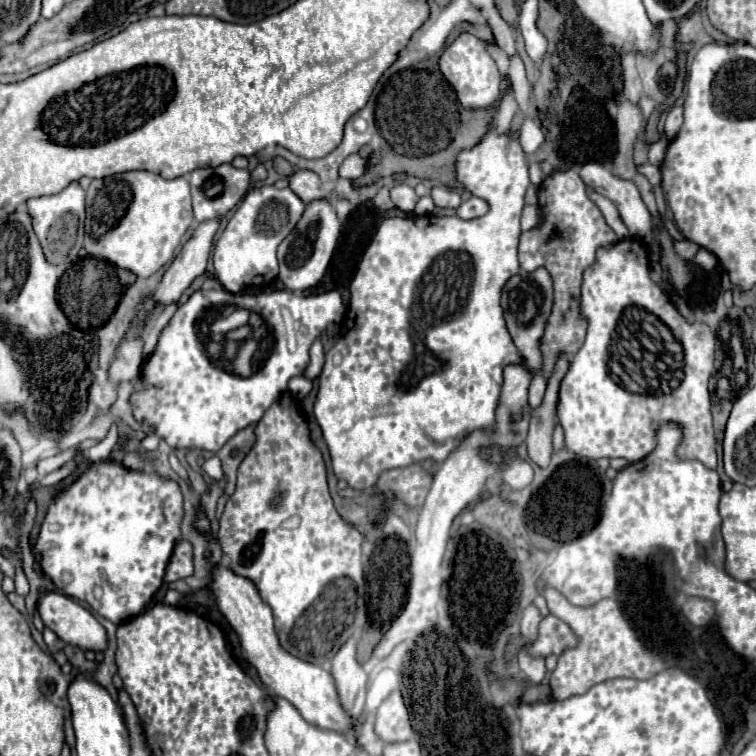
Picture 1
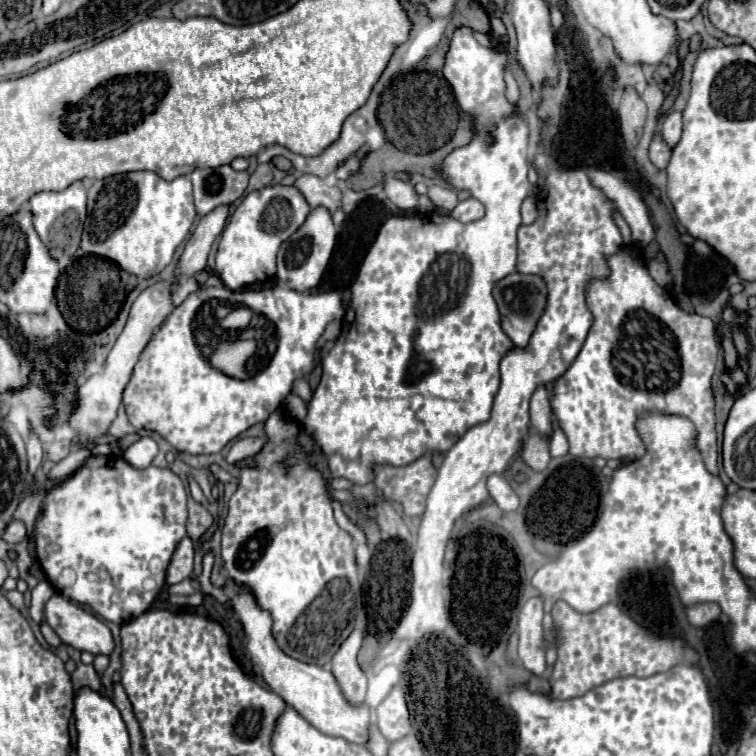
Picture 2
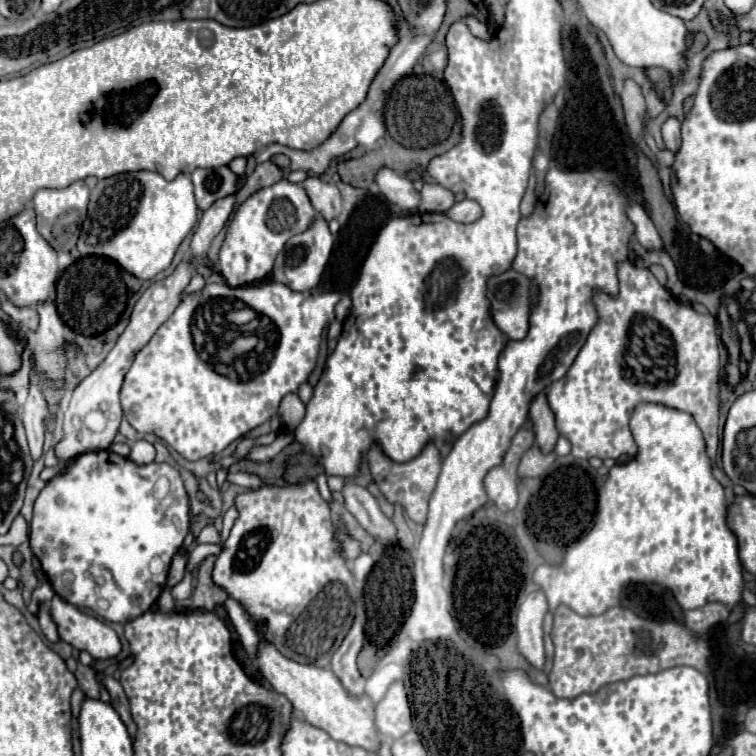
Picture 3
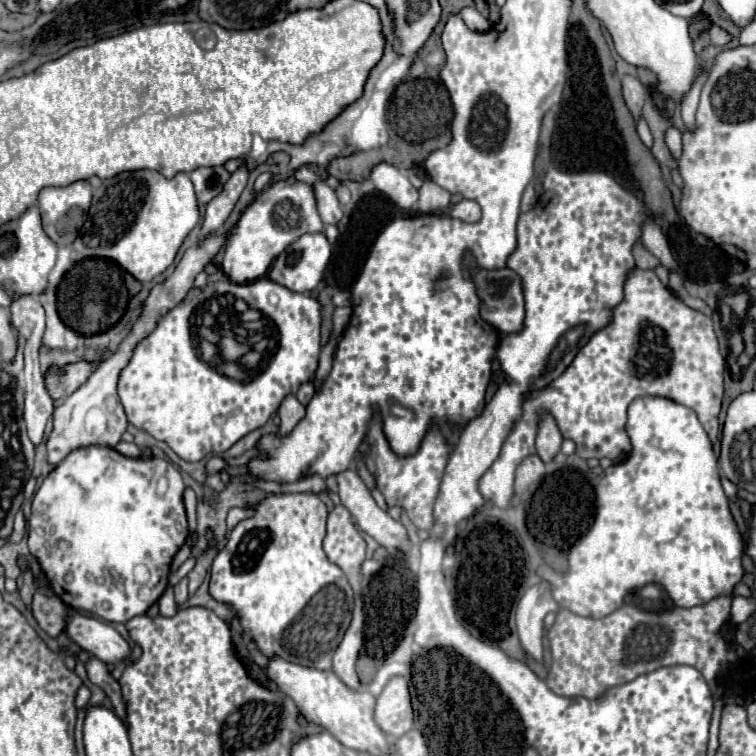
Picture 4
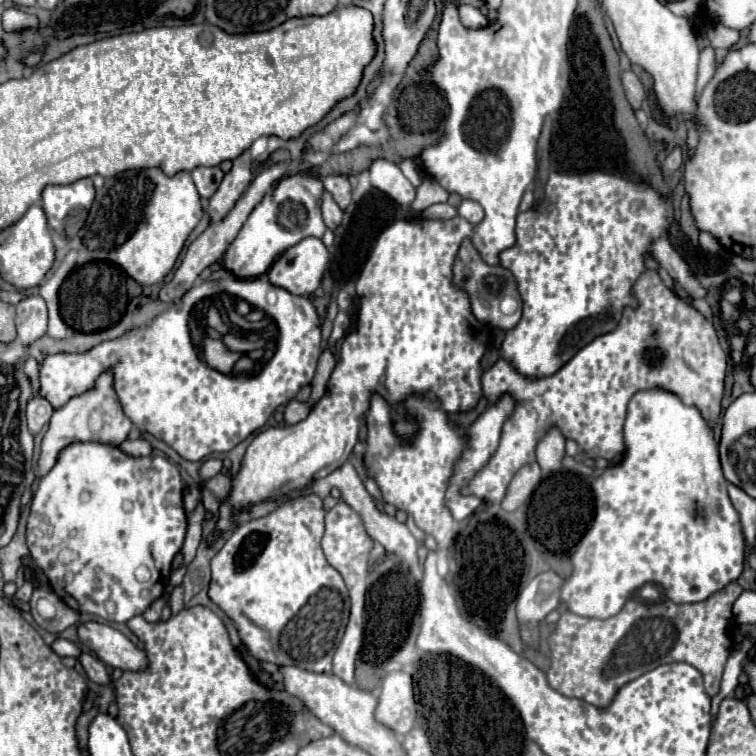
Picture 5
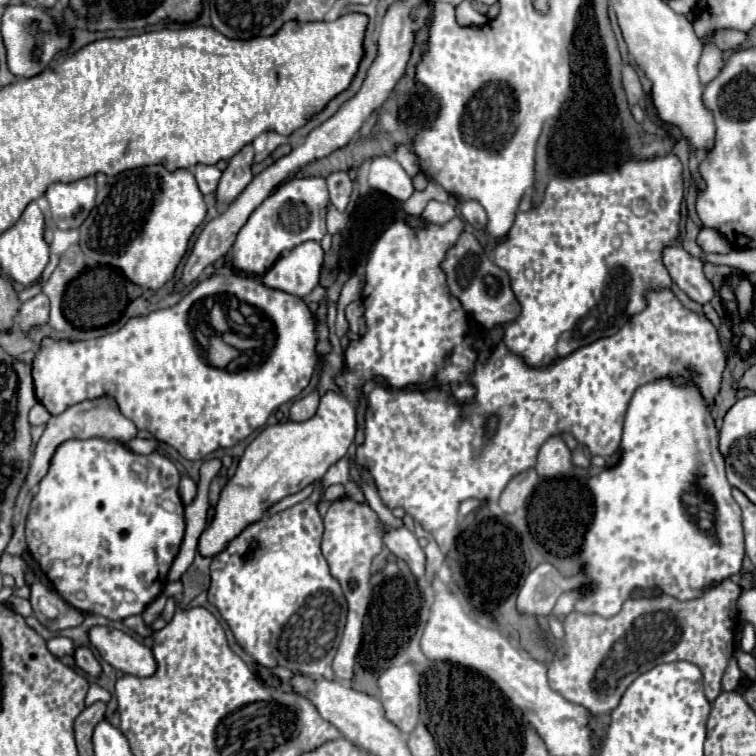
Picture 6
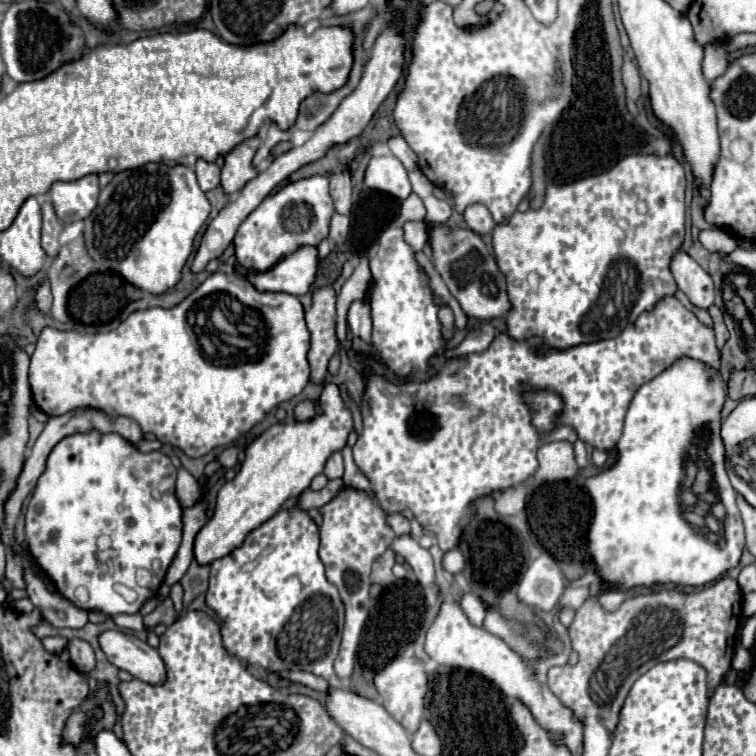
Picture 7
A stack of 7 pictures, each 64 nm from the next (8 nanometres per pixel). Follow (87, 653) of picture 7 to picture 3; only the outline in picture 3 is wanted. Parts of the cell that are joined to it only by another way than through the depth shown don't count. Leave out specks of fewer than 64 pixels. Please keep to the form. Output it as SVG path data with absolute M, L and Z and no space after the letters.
M104 676L104 684L106 684L108 692L110 692L110 704L116 708L116 712L120 714L122 722L124 722L126 728L128 728L130 738L134 740L134 736L136 736L136 724L134 724L134 720L132 720L130 706L128 706L128 698L126 698L126 694L124 694L120 682L114 680L112 676Z

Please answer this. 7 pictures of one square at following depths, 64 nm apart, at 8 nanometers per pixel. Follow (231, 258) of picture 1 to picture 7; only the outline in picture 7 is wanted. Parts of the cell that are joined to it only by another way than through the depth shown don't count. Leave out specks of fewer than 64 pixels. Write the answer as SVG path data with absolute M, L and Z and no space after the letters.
M310 176L298 182L288 182L278 192L270 194L238 228L234 238L234 252L240 266L254 272L266 272L282 256L292 254L304 244L318 246L320 240L328 238L330 216L334 204L328 192L328 176Z

